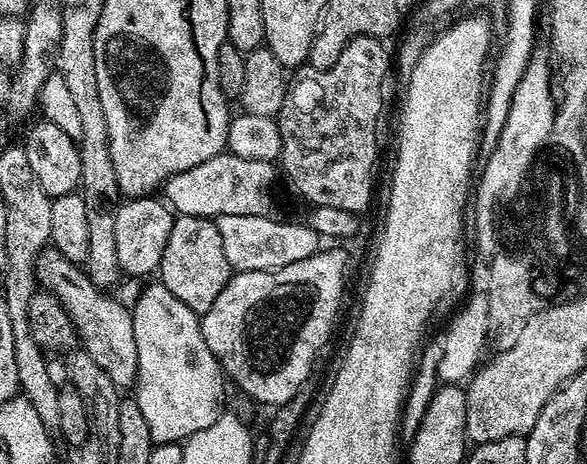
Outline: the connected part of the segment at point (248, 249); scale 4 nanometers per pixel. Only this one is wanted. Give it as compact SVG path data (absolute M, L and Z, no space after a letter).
M226 214L215 217L218 234L222 234L222 251L230 262L233 273L250 270L274 270L290 266L290 262L302 262L321 247L322 238L307 223L279 224L272 216L247 216Z

